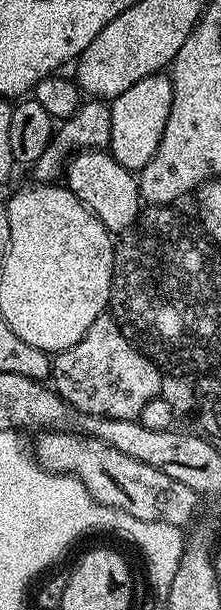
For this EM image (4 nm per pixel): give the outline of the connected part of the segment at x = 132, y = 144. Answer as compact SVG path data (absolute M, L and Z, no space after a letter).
M164 72L152 73L150 77L139 79L135 87L127 87L123 95L112 98L111 139L108 152L115 160L123 163L123 167L139 171L147 163L151 163L151 155L159 147L159 139L163 139L163 127L167 127L167 115L171 115L171 99L173 98L172 80Z

